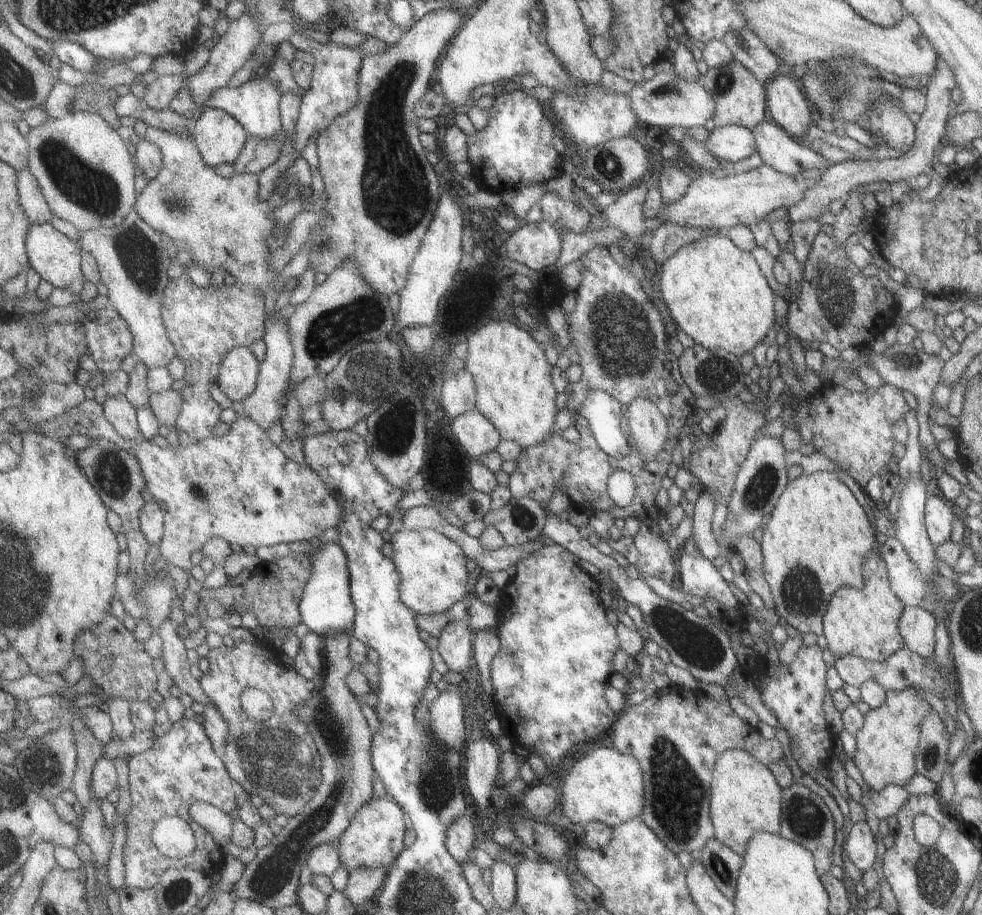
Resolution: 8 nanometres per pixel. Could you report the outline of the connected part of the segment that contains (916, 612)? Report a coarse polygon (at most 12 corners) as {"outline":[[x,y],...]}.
{"outline":[[919,606],[897,621],[903,648],[932,654],[937,622]]}

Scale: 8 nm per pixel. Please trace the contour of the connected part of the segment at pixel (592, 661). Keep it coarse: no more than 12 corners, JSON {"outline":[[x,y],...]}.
{"outline":[[552,542],[497,602],[491,700],[557,770],[616,724],[620,639]]}

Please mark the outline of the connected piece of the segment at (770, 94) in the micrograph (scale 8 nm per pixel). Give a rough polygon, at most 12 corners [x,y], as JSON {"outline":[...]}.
{"outline":[[799,80],[764,83],[767,118],[795,139],[813,129]]}

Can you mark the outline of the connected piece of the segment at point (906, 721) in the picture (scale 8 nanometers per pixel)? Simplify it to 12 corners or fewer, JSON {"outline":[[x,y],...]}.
{"outline":[[911,687],[886,691],[855,734],[853,764],[878,791],[916,774],[932,707]]}

